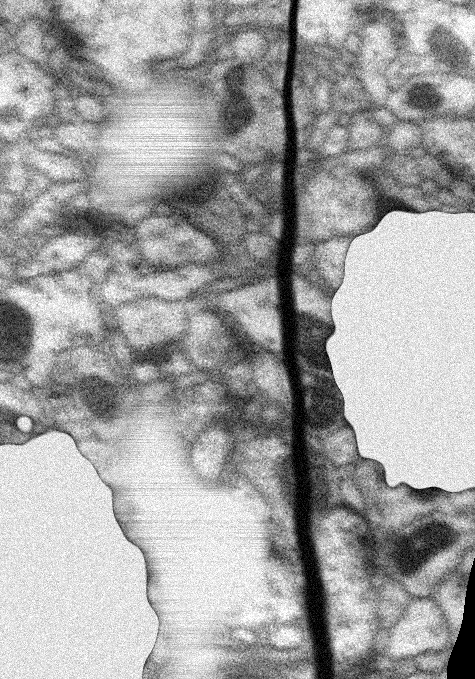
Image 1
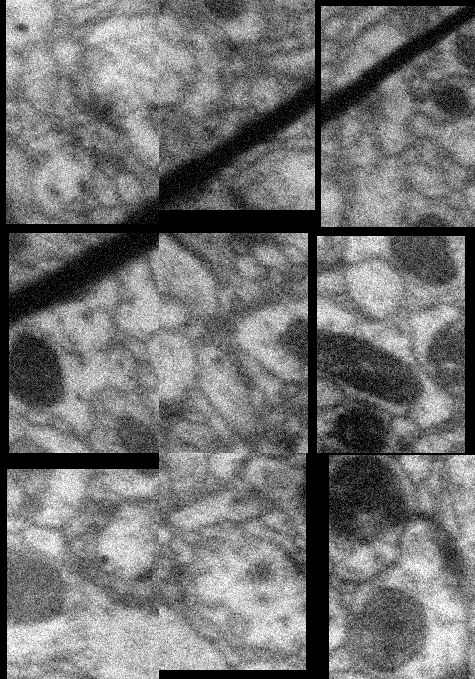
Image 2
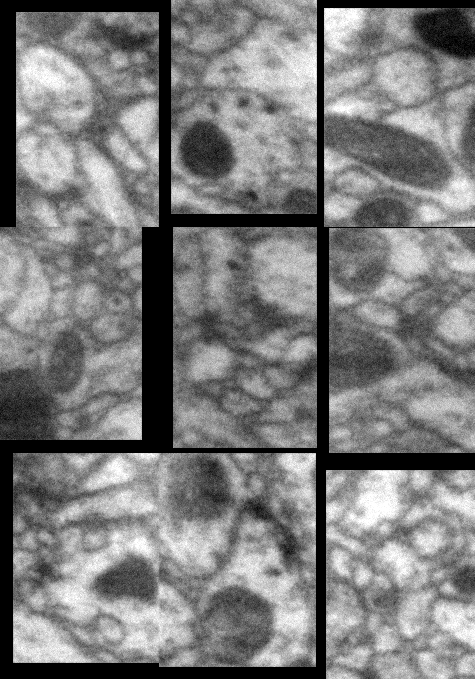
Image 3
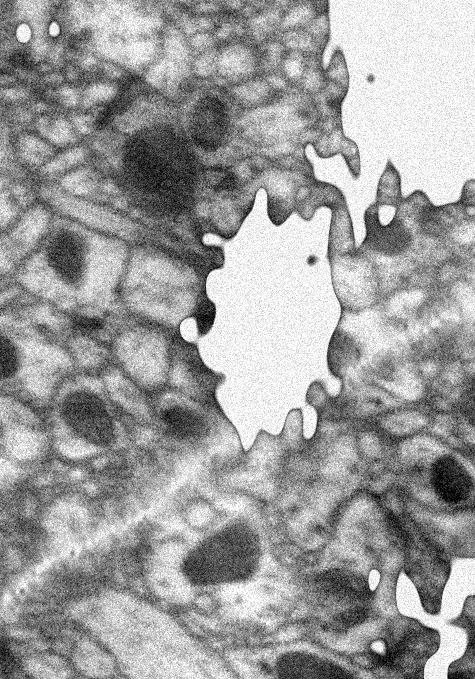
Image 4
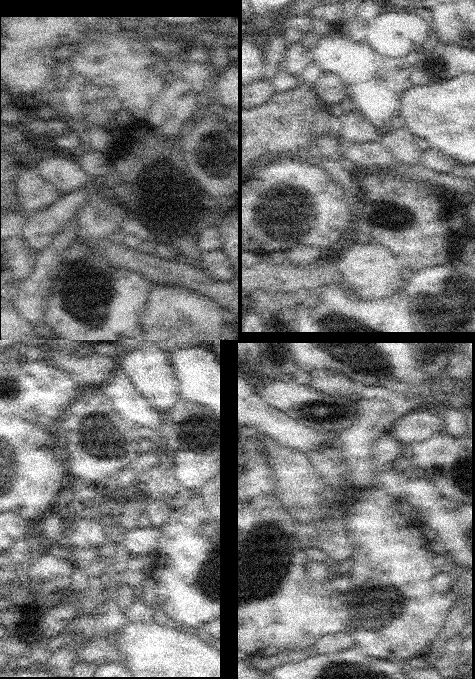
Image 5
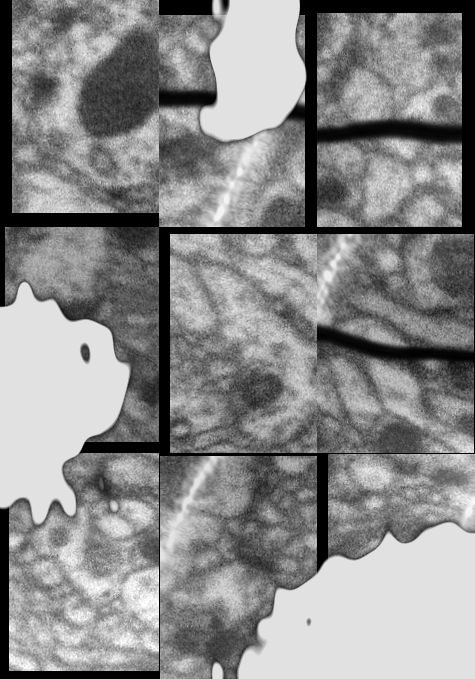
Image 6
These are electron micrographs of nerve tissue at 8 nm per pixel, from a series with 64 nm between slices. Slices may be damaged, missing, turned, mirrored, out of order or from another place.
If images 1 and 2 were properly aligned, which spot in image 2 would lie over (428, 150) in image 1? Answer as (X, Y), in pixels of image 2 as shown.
(457, 158)

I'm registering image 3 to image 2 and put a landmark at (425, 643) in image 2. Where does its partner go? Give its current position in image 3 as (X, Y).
(270, 643)

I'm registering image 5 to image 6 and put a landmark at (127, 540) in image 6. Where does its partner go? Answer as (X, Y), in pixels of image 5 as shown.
(405, 57)

